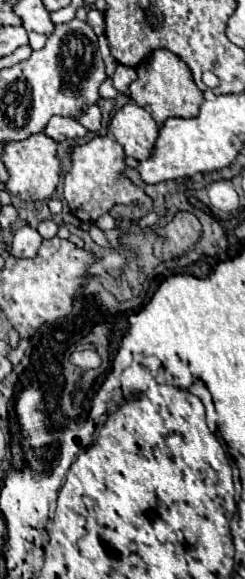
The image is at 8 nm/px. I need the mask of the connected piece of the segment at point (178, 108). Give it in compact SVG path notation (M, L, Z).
M156 50L148 60L144 60L138 68L138 80L130 84L130 98L150 112L158 126L162 126L168 118L194 118L200 112L200 104L204 100L204 94L198 90L198 86L192 80L192 72L188 66L172 52L168 50Z

